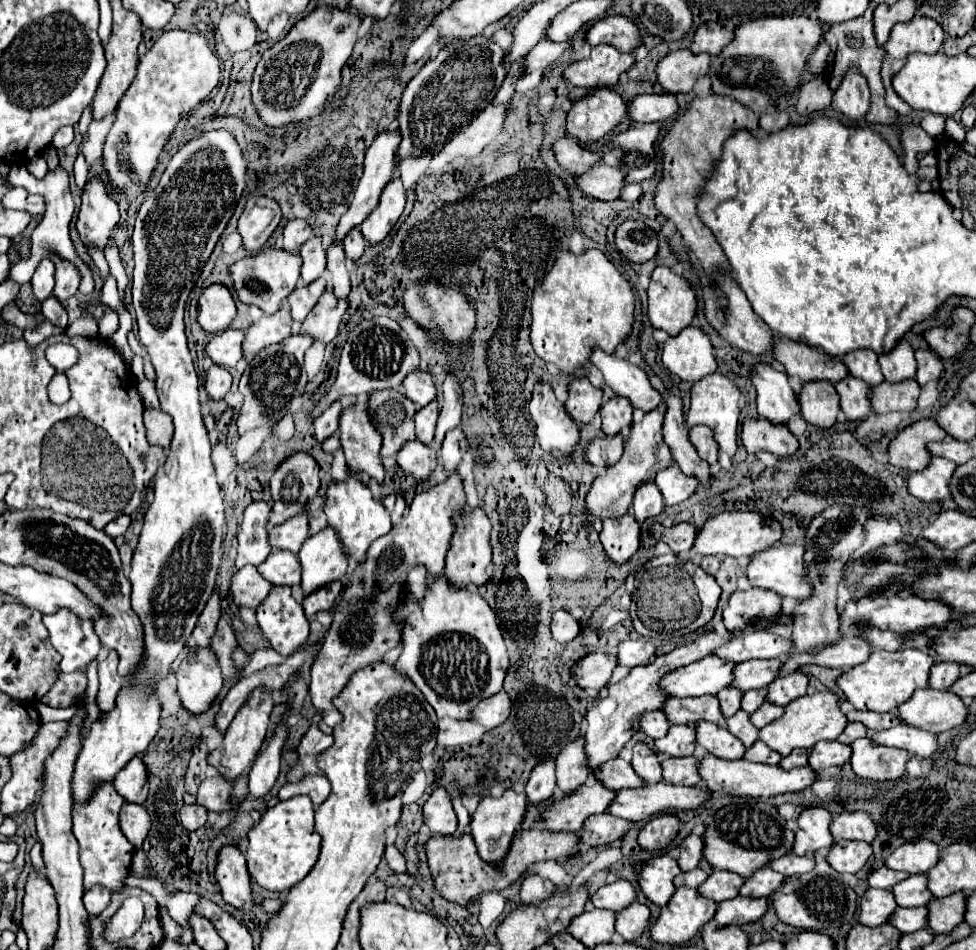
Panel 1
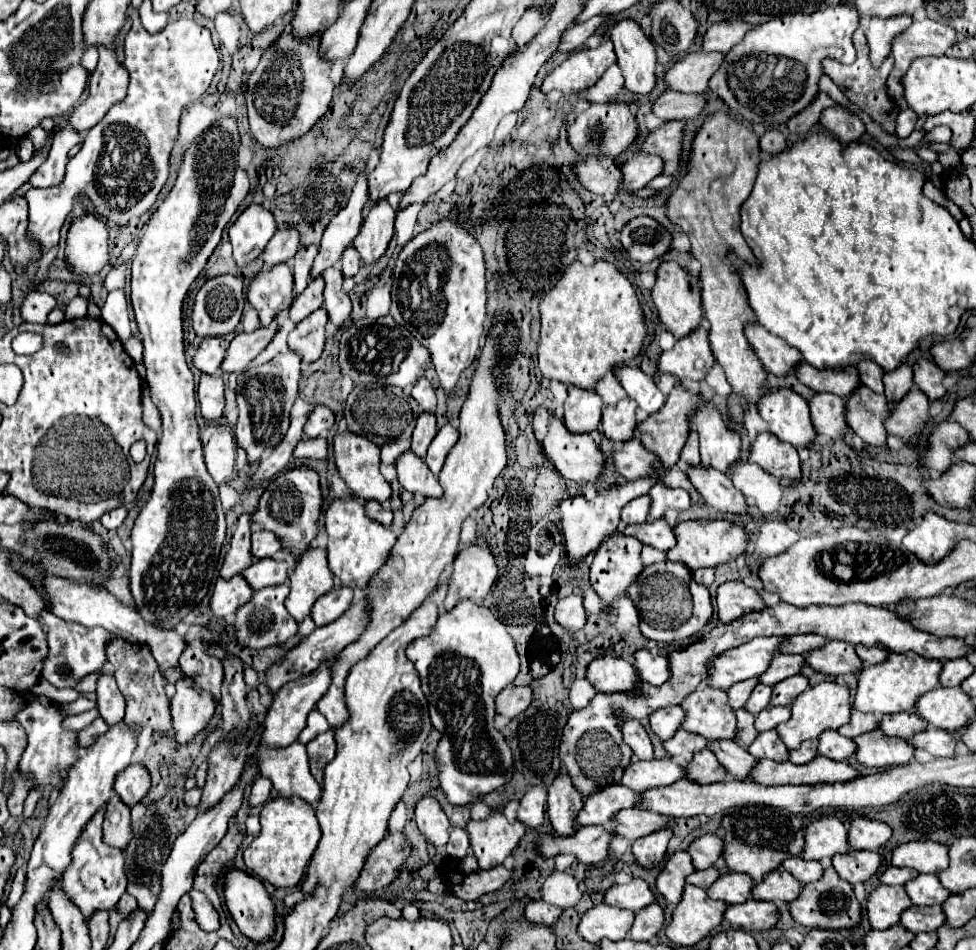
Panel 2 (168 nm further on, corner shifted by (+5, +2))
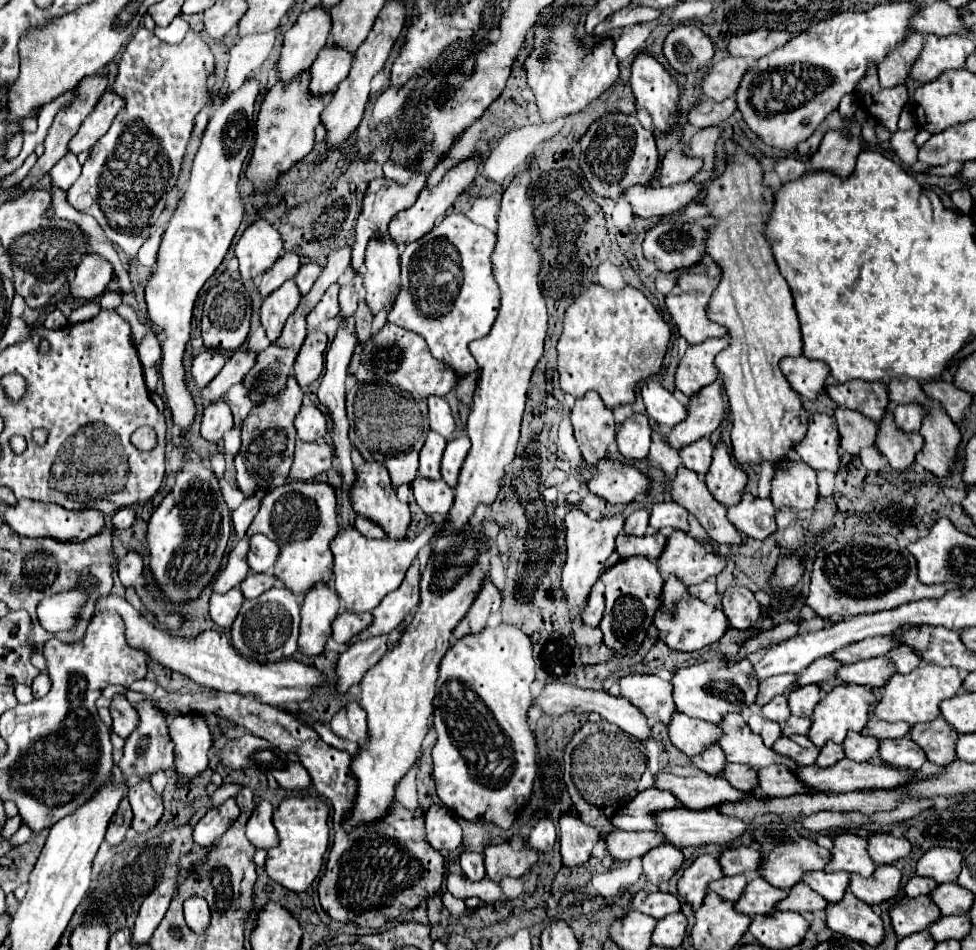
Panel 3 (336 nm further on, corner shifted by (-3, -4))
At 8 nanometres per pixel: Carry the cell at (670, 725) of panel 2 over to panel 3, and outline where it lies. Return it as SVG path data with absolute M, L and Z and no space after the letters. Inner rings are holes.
M676 712L668 724L670 742L688 756L696 756L708 746L716 744L722 738L722 730L716 724L704 720L694 720L682 712Z

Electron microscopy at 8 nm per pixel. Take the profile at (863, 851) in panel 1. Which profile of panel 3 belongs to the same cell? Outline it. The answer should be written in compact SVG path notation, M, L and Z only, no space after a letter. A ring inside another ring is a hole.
M880 866L874 876L864 878L858 874L850 876L850 890L866 904L882 904L894 900L900 894L902 874L896 866Z

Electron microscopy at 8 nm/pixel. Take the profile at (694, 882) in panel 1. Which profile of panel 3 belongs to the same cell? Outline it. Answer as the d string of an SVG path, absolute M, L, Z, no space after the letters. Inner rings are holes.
M738 874L738 876L732 876L732 878L726 876L726 878L720 878L720 880L712 882L712 884L710 884L710 890L712 890L712 892L718 892L718 894L724 896L726 900L736 902L736 900L740 900L740 896L742 896L746 884L748 884L748 880L746 880L744 874Z

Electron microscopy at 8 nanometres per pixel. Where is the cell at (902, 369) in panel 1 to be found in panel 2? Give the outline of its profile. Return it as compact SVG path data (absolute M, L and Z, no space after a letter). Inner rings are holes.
M902 362L898 370L884 372L884 388L886 388L886 398L890 402L898 402L910 388L912 388L912 366Z

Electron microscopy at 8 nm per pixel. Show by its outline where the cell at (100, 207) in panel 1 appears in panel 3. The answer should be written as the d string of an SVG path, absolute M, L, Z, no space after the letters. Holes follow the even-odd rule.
M88 254L82 258L70 280L70 292L76 300L90 302L106 292L108 282L112 280L112 266L102 258Z

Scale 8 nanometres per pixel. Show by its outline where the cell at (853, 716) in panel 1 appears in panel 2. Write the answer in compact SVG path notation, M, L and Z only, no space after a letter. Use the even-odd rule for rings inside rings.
M902 712L902 714L886 714L878 728L886 732L886 736L898 736L898 738L910 738L910 734L926 730L926 722L916 712Z

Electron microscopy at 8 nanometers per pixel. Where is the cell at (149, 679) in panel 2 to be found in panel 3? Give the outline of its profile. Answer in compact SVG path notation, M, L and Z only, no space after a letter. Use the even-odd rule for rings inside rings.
M140 702L136 706L136 710L140 714L140 726L126 738L124 756L122 756L122 760L118 764L126 782L132 776L136 776L140 780L150 780L150 776L154 772L158 772L158 770L170 770L174 766L174 742L170 740L164 714L152 702Z

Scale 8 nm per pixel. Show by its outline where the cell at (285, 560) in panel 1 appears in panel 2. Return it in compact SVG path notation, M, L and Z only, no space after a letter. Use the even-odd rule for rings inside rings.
M262 558L254 562L250 568L246 568L242 576L254 590L260 590L266 586L282 584L288 578L288 566L286 562L278 562L274 558Z

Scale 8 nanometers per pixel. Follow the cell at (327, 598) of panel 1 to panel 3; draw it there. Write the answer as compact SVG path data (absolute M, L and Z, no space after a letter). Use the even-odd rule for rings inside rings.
M342 612L332 624L332 638L338 644L346 644L348 640L352 640L360 632L364 632L372 624L372 620L374 620L374 616L370 612L366 612L366 614Z

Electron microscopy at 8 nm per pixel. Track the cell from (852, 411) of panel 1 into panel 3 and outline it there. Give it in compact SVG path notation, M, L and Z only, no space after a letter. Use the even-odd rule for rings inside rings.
M888 412L878 428L876 448L888 458L890 466L894 470L908 470L914 464L916 454L922 450L922 436L916 434L904 434L894 426L894 416Z

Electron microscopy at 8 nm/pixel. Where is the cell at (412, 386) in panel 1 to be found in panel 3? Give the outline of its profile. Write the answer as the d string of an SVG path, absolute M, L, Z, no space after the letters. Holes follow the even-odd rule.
M430 396L428 398L428 410L430 410L430 430L442 434L446 440L450 440L454 428L456 428L456 422L452 418L452 412L450 412L450 406L444 398L440 396Z

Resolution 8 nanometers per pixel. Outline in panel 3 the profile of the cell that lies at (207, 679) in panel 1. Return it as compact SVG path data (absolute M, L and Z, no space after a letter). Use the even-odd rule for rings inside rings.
M176 716L170 726L170 738L174 740L174 766L178 780L188 784L208 766L208 750L212 746L212 734L204 716Z

